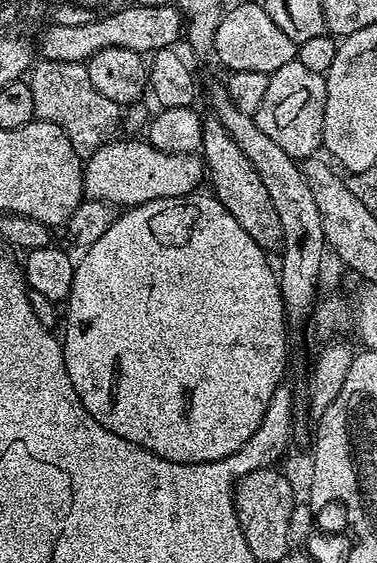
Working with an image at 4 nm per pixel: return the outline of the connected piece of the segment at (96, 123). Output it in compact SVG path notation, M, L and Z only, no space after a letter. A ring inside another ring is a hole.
M40 59L30 69L29 83L33 90L36 117L61 126L61 130L65 130L65 138L73 142L73 150L77 150L79 156L86 158L93 155L102 144L108 143L118 133L115 131L119 124L121 128L121 106L105 98L105 94L98 92L97 86L89 82L86 63Z

